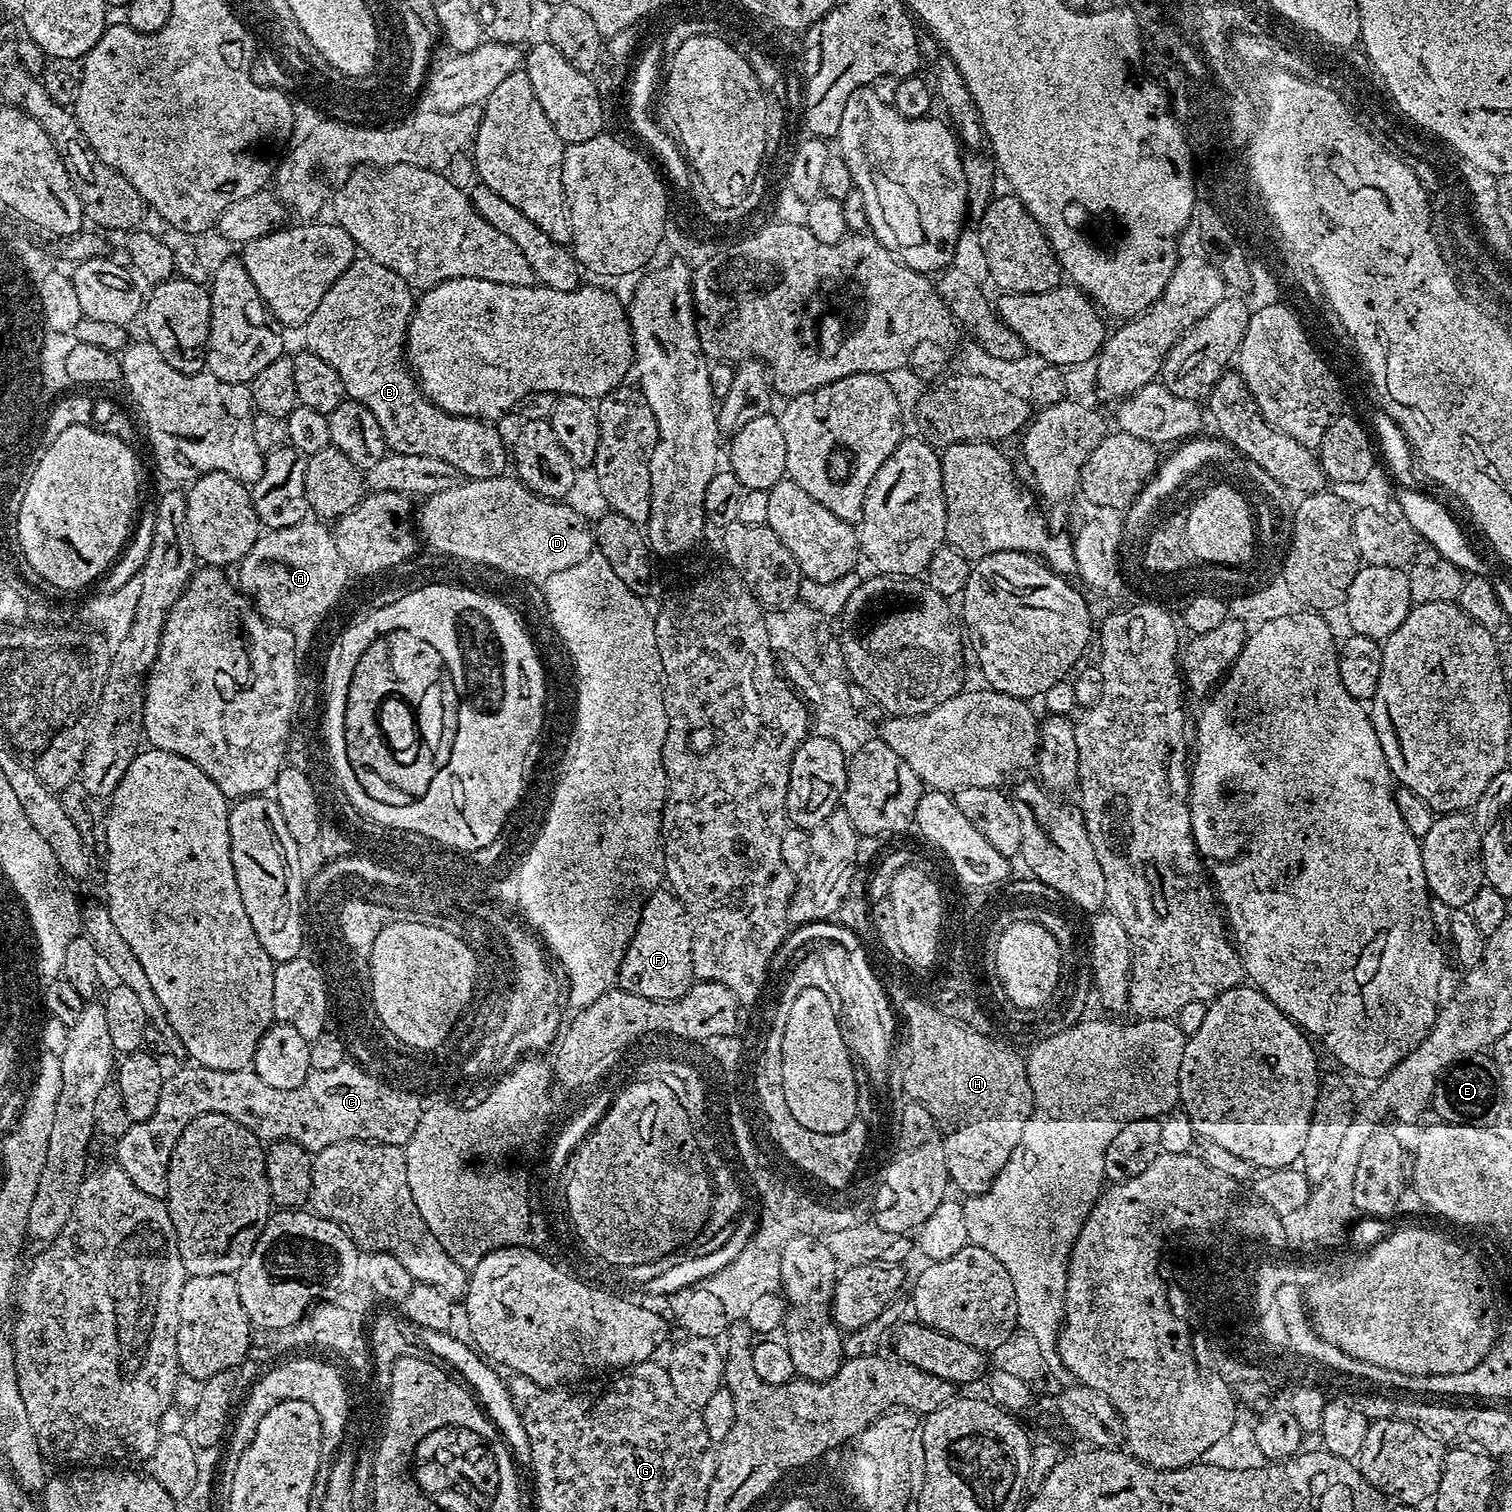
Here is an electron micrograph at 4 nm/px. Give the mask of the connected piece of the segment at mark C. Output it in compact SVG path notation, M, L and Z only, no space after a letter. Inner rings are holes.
M345 1062L338 1066L336 1076L328 1076L328 1070L311 1071L302 1086L294 1086L294 1090L277 1090L275 1086L266 1086L258 1074L248 1068L238 1070L214 1070L213 1068L180 1068L176 1073L165 1075L162 1094L158 1094L158 1106L154 1114L142 1122L132 1124L126 1134L115 1141L115 1163L150 1198L164 1200L168 1194L168 1167L172 1157L172 1147L177 1138L186 1130L188 1123L194 1118L206 1114L222 1114L234 1122L238 1122L246 1130L250 1130L261 1142L292 1140L300 1144L310 1153L317 1153L326 1146L334 1146L334 1142L347 1140L377 1140L379 1144L398 1144L406 1146L418 1130L419 1109L412 1096L403 1095L391 1088L381 1087L375 1080L370 1080L359 1063Z

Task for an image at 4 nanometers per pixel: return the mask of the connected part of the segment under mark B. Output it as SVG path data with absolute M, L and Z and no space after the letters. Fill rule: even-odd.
M357 258L353 260L351 266L338 277L334 282L334 286L330 286L330 290L326 290L326 298L322 298L322 302L318 302L318 310L314 310L314 314L310 314L310 318L302 325L304 340L308 343L305 344L307 351L318 354L318 358L322 358L325 362L330 362L330 366L334 366L334 370L338 370L338 378L342 378L345 397L354 402L362 402L362 406L366 406L366 410L370 410L370 414L374 414L374 419L378 421L378 426L382 426L382 438L386 442L388 452L397 452L398 454L422 454L430 458L445 460L446 462L450 462L450 466L454 466L459 470L461 477L469 480L490 479L495 476L505 475L507 468L504 467L509 467L510 452L506 447L506 441L501 436L501 429L497 427L495 423L486 420L466 418L465 416L452 416L446 410L442 410L438 407L437 404L432 403L432 401L420 391L420 385L416 383L416 378L412 375L406 359L408 323L412 321L413 311L414 289L412 289L397 272L373 260Z

